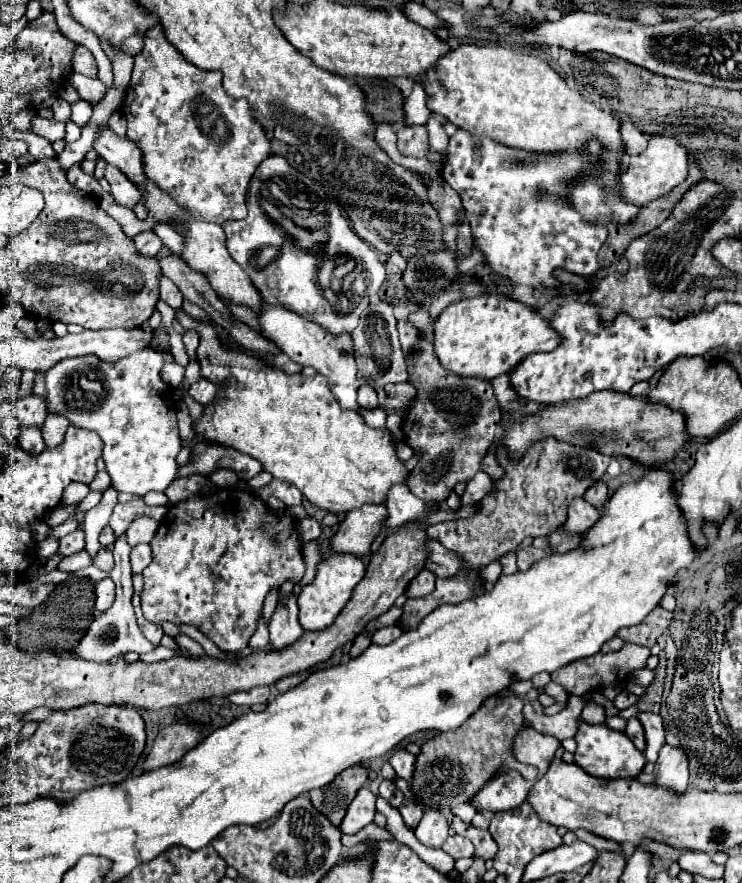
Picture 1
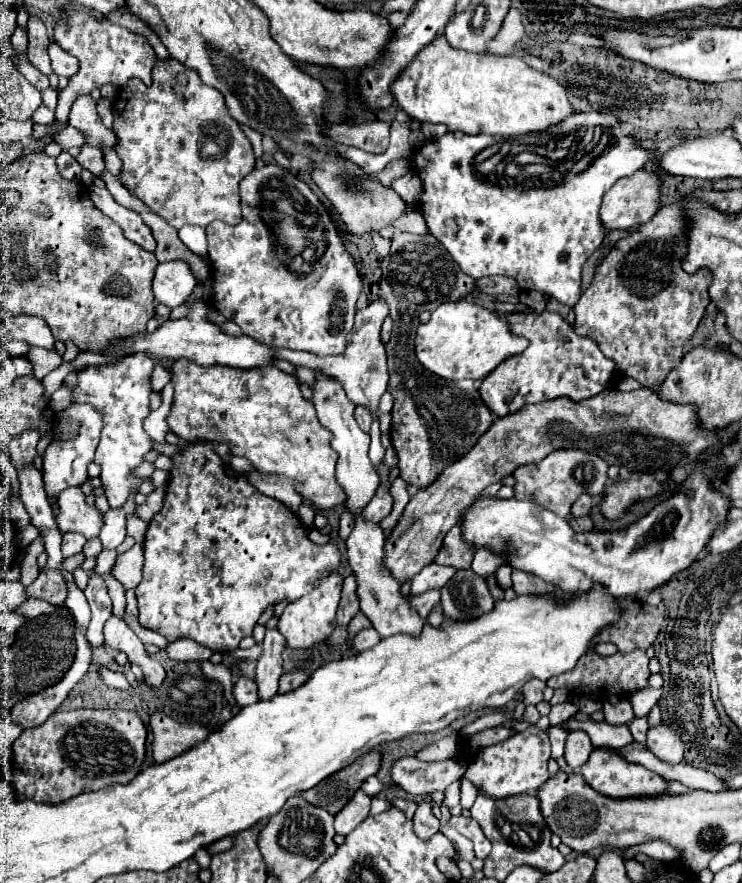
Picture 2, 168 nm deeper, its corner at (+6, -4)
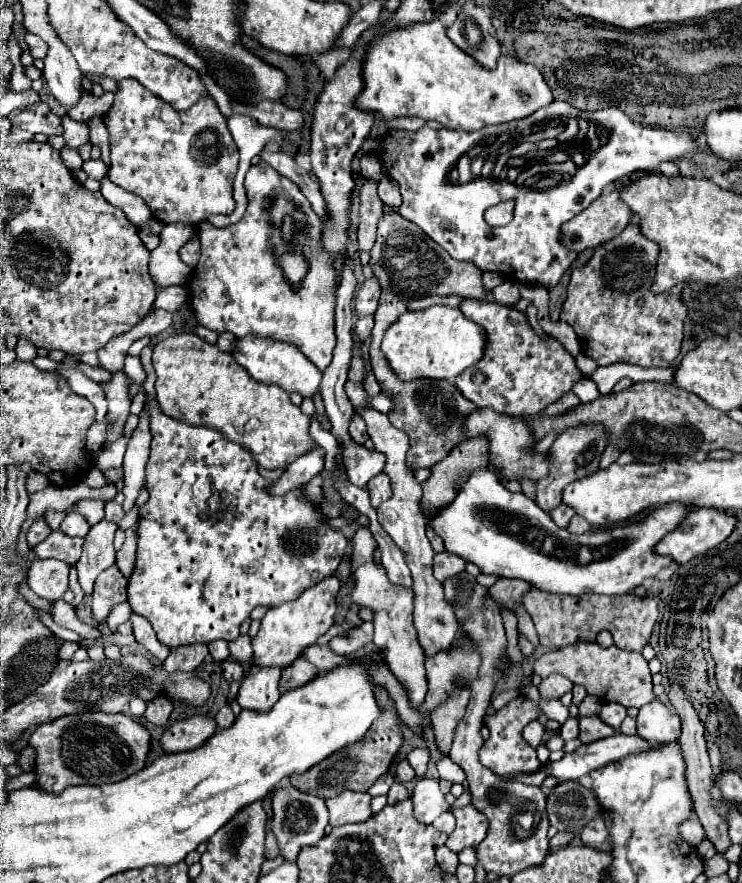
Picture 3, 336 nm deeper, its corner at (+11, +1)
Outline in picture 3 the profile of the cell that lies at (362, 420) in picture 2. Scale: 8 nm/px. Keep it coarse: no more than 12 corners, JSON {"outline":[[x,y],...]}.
{"outline":[[360,414],[350,420],[350,436],[356,444],[368,440]]}

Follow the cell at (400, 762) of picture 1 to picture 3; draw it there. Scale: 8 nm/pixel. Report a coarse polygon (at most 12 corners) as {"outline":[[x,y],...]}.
{"outline":[[408,760],[398,762],[396,780],[410,782],[416,778]]}

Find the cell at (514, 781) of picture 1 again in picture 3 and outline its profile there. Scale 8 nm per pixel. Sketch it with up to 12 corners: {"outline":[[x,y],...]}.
{"outline":[[522,694],[484,718],[480,762],[496,776],[542,766],[522,730],[536,706]]}

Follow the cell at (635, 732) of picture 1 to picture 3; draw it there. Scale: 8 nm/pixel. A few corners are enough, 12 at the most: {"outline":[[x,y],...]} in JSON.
{"outline":[[598,716],[580,718],[580,740],[590,744],[616,734]]}

